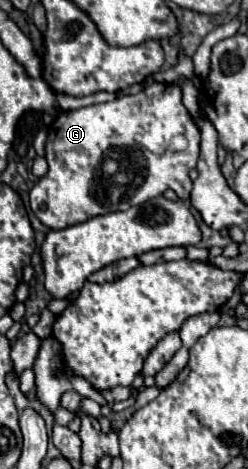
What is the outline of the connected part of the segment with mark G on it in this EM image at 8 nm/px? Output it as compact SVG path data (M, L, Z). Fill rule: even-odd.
M155 81L135 95L117 97L115 101L89 105L79 111L63 111L49 127L45 145L49 171L29 193L31 211L49 229L65 229L97 215L127 211L129 205L141 205L159 197L165 189L173 189L179 199L189 199L189 171L197 165L199 141L199 127L181 101L181 87L173 83ZM175 135L187 137L189 145L185 151L171 153L165 149ZM117 171L125 173L119 187L113 181Z

